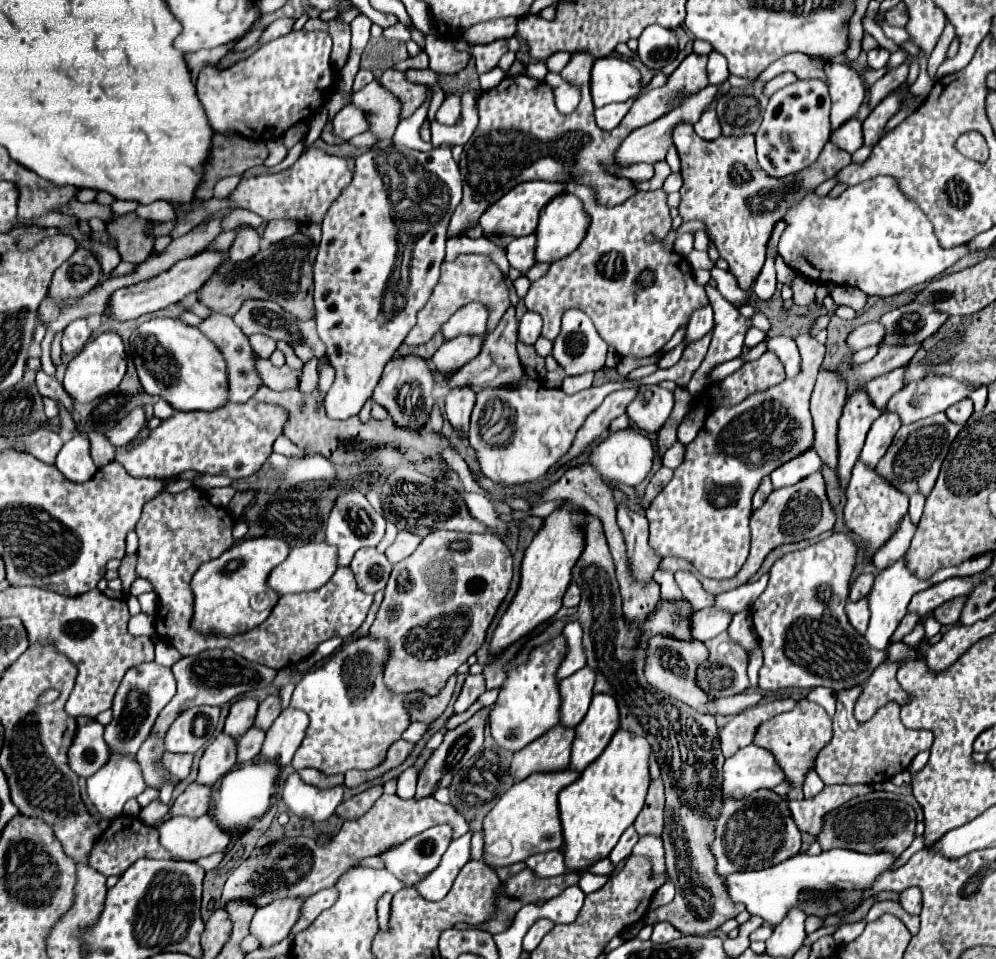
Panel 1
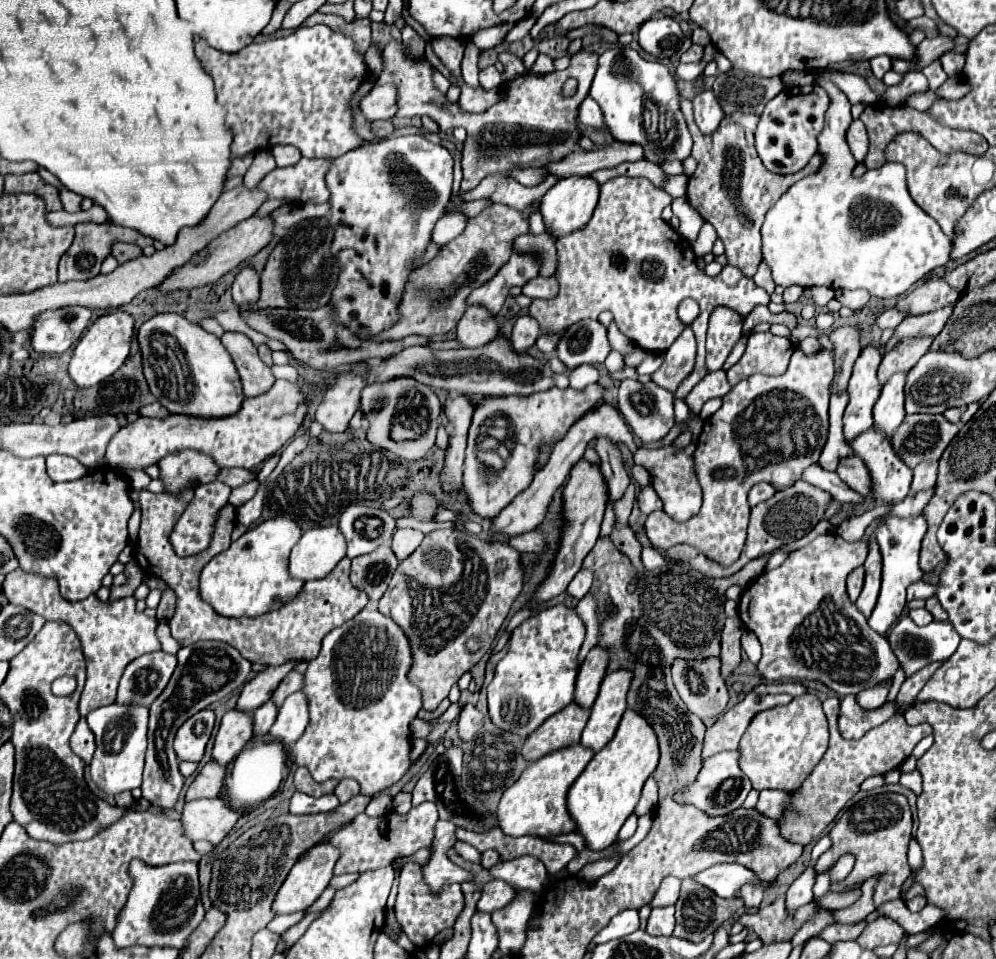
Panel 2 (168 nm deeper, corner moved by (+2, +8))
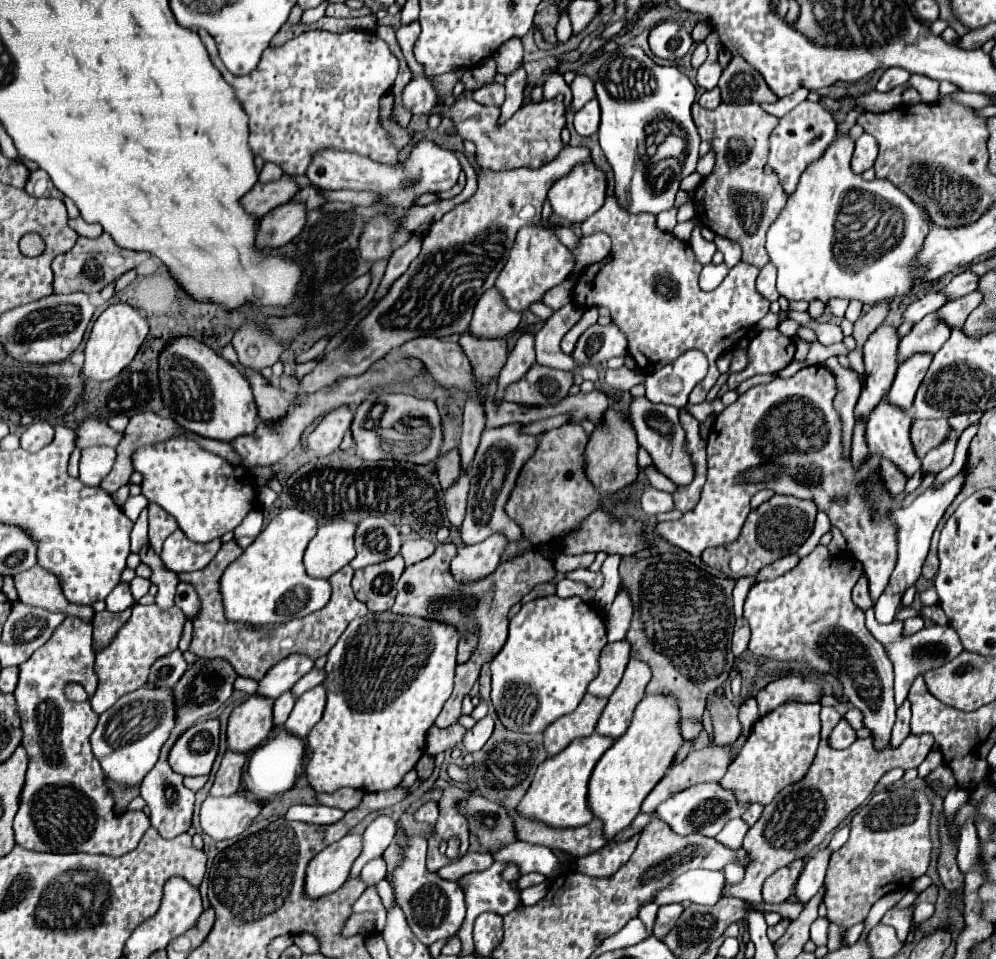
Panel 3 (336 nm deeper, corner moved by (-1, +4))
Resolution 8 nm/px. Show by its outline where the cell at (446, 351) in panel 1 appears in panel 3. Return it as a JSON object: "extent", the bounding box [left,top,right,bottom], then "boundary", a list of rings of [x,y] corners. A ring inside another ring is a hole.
{"extent":[469,288,521,338],"boundary":[[[491,288],[479,298],[473,310],[469,334],[475,338],[505,338],[519,326],[519,320],[521,314],[509,310],[501,294]]]}

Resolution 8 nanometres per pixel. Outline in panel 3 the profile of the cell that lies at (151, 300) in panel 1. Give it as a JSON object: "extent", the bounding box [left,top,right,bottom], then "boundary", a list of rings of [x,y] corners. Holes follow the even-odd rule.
{"extent":[255,202,305,252],"boundary":[[[287,202],[267,212],[255,228],[255,246],[261,252],[279,248],[293,240],[305,224],[305,206],[299,202]]]}

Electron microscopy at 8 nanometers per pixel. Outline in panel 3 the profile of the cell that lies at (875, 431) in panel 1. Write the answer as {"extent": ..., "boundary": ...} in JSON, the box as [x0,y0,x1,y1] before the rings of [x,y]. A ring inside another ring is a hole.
{"extent":[889,354,933,412],"boundary":[[[919,354],[915,358],[909,358],[905,364],[901,364],[897,368],[897,374],[895,374],[895,380],[893,380],[893,386],[889,390],[889,404],[901,408],[903,412],[907,412],[913,404],[913,396],[931,364],[933,356],[927,356],[927,354]]]}

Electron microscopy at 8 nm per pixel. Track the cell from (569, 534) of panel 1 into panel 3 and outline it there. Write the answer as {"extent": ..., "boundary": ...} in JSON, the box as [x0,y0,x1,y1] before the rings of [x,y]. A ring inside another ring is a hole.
{"extent":[585,408,639,494],"boundary":[[[609,408],[609,414],[605,414],[605,422],[609,422],[609,428],[613,434],[609,434],[605,428],[595,430],[589,438],[589,444],[585,448],[585,474],[593,488],[603,494],[615,494],[627,484],[631,484],[637,478],[639,466],[637,466],[637,438],[629,422],[623,422],[621,414]]]}

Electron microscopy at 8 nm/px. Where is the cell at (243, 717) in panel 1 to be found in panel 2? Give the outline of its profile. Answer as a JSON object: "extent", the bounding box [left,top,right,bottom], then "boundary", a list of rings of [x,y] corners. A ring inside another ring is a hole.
{"extent":[238,660,296,712],"boundary":[[[294,660],[276,666],[276,668],[266,668],[260,674],[256,674],[242,690],[240,700],[238,700],[238,710],[242,712],[254,712],[258,706],[262,706],[266,700],[270,700],[272,692],[278,688],[278,682],[282,682],[282,678],[296,666]]]}

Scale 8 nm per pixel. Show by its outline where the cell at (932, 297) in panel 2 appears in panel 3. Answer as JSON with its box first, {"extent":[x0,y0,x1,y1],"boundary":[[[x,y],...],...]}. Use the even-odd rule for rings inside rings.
{"extent":[939,272,979,300],"boundary":[[[961,272],[957,274],[945,288],[941,288],[939,292],[947,298],[947,300],[955,300],[955,298],[961,298],[969,292],[973,292],[977,288],[977,282],[979,278],[975,274],[969,274],[969,272]]]}

